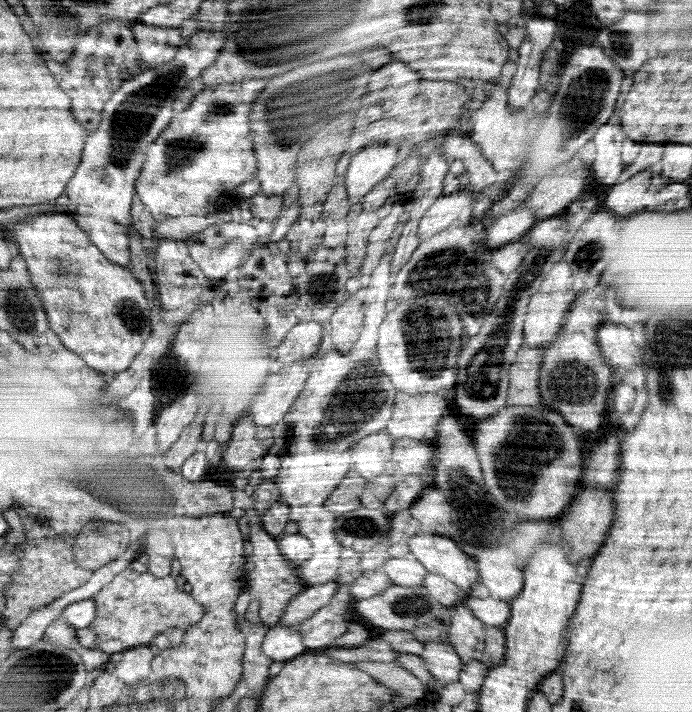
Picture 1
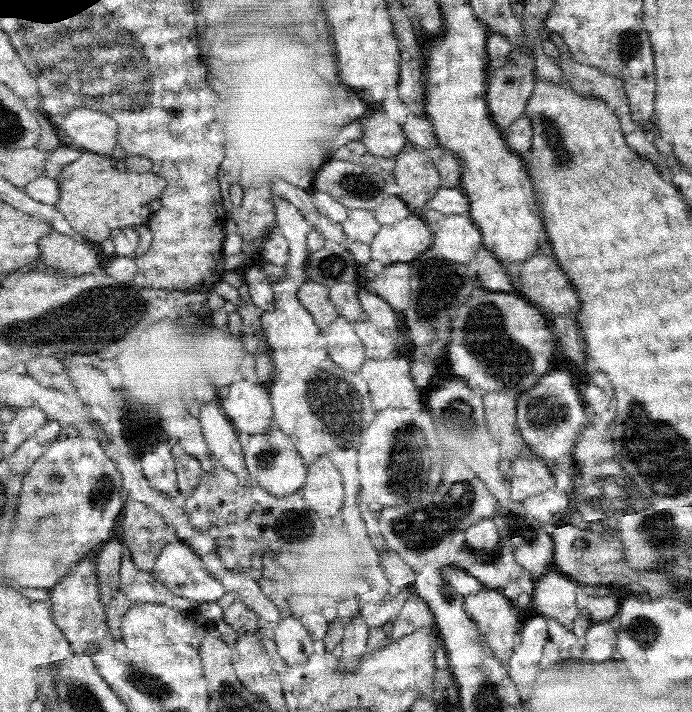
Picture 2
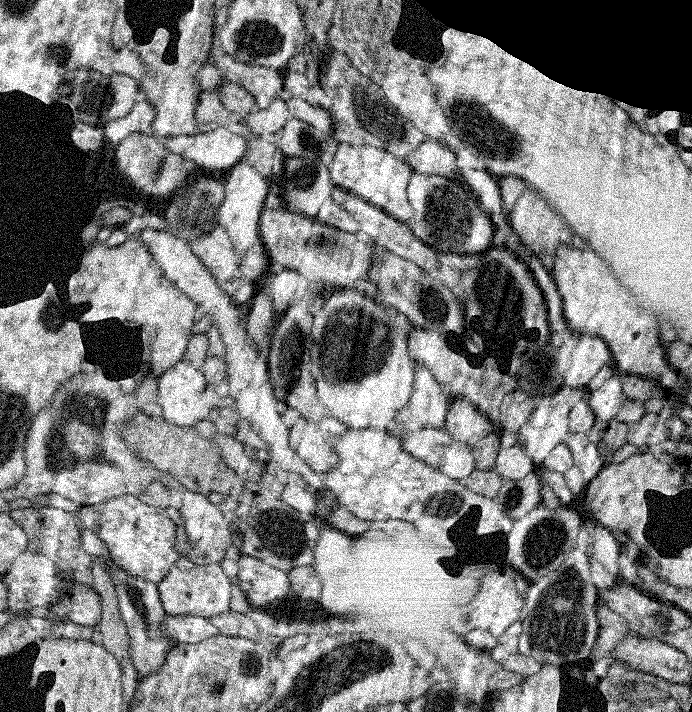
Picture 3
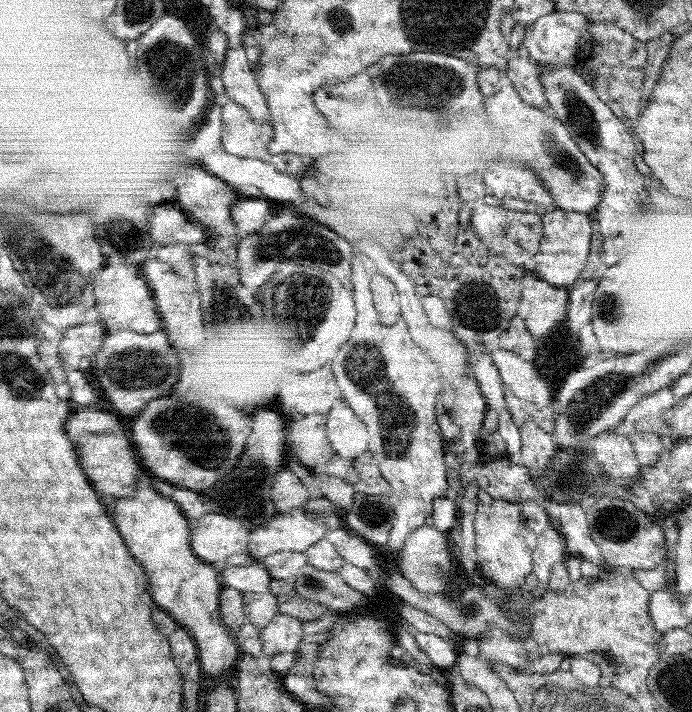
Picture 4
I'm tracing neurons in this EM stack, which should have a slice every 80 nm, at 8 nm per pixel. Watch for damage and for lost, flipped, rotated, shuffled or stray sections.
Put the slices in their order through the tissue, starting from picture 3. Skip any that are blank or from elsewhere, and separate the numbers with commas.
3, 4, 1, 2

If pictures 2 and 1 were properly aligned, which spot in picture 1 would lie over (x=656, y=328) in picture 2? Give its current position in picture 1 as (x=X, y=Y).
(x=685, y=484)

